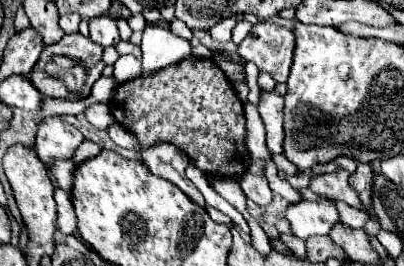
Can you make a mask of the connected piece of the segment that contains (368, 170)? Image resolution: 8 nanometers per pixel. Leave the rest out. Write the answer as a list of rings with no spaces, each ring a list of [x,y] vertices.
[[[359,163],[357,171],[349,177],[349,185],[355,189],[357,197],[361,197],[361,205],[365,209],[371,207],[371,175],[373,175],[373,167]]]

